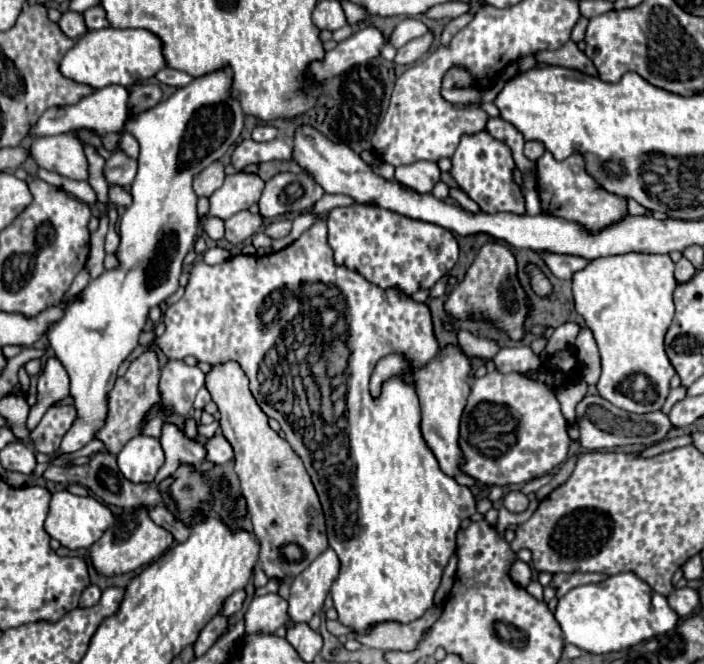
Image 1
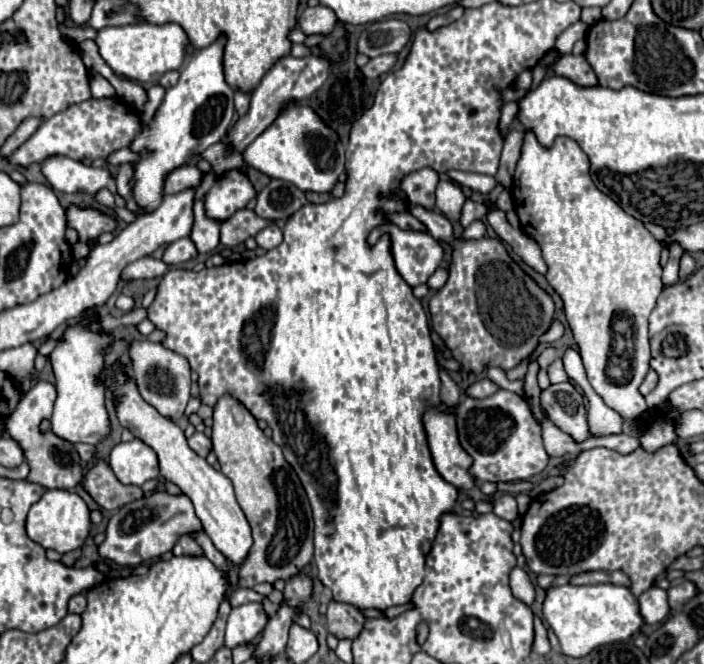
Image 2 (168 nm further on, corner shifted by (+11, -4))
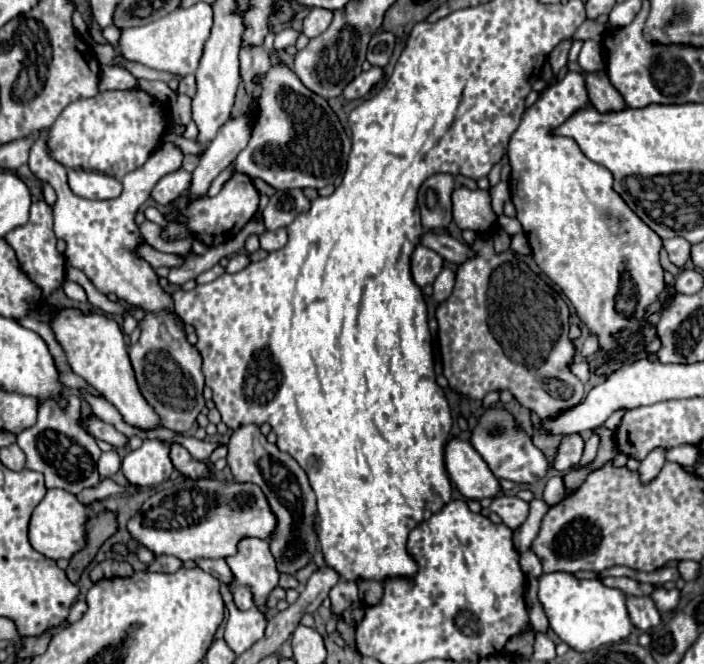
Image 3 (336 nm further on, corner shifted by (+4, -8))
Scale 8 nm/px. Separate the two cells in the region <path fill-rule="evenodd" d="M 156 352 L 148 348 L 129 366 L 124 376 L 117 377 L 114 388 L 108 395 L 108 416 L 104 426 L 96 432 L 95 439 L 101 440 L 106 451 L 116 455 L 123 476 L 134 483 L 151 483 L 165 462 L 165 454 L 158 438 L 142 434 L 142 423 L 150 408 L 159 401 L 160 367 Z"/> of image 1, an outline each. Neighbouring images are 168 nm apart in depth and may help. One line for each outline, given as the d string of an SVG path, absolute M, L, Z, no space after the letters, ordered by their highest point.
M152 347L148 348L129 366L124 376L117 377L114 388L108 395L108 416L104 426L96 432L95 439L101 440L106 451L112 455L119 454L119 451L133 438L142 434L142 423L150 408L159 401L159 377L160 367L156 352Z
M138 434L116 455L123 476L134 483L151 483L165 462L165 454L158 438Z

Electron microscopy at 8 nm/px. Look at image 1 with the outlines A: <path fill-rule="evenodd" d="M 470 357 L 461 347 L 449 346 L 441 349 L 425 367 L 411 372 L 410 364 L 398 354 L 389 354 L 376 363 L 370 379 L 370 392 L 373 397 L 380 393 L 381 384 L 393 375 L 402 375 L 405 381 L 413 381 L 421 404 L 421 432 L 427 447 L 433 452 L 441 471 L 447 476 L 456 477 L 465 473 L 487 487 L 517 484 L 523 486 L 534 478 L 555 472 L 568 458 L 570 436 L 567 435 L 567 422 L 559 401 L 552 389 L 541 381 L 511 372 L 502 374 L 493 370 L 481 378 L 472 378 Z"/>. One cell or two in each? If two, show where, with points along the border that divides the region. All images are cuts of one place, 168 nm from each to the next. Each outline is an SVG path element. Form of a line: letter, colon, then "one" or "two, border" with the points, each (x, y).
A: two, border (471, 377), (459, 424), (458, 444), (463, 455), (463, 463), (460, 466), (462, 472)

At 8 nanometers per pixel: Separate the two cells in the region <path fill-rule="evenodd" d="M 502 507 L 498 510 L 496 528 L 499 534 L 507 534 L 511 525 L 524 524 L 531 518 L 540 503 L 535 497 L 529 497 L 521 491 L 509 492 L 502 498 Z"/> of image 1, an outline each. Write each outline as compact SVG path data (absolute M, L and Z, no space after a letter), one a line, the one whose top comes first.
M512 491L505 495L502 498L502 501L502 506L509 512L519 514L524 510L527 510L527 507L530 504L530 497L523 494L521 491Z
M531 497L529 502L530 504L527 507L527 510L524 510L519 514L509 512L504 506L502 506L497 513L497 532L499 532L499 534L506 535L508 533L507 529L509 526L515 524L519 526L520 524L527 522L527 520L529 520L529 518L531 518L531 516L535 513L535 510L538 508L540 503L540 501L535 497Z

